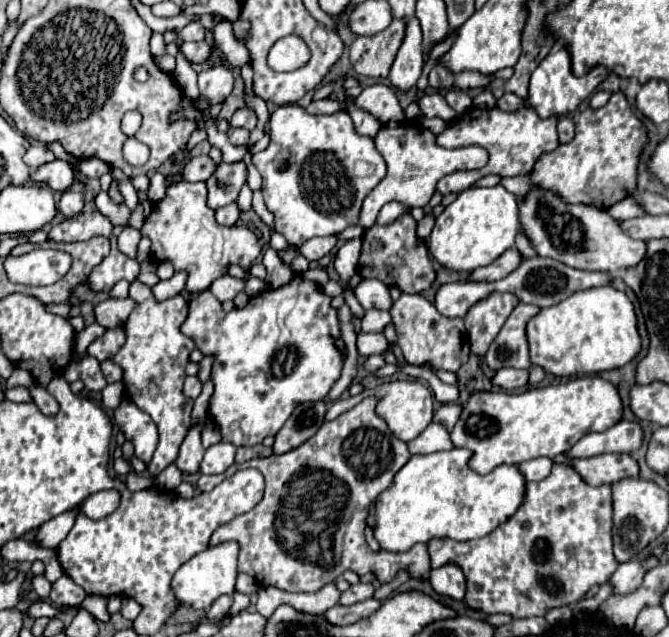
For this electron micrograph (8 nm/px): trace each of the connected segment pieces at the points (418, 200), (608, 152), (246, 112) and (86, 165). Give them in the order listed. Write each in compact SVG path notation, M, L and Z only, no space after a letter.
M404 123L396 129L382 127L376 135L376 149L382 153L388 171L386 177L372 189L372 193L364 199L362 211L360 211L360 227L370 229L376 223L378 211L388 201L400 201L406 207L426 207L430 203L430 197L436 191L436 183L454 171L470 171L470 169L482 169L488 163L488 153L480 147L460 147L460 149L444 149L436 145L436 137L424 129L422 125Z
M612 93L610 101L592 111L584 109L576 123L576 137L560 145L548 155L542 155L530 175L504 177L500 183L514 195L524 195L530 185L540 185L562 195L568 203L586 203L600 209L608 209L626 195L636 191L636 165L638 155L646 145L646 127L632 113L624 93Z
M244 107L244 109L238 109L232 119L230 119L230 127L244 127L248 131L252 131L256 127L256 115L252 109Z
M84 159L84 161L80 161L80 171L88 179L100 179L104 173L110 171L110 167L100 159Z

